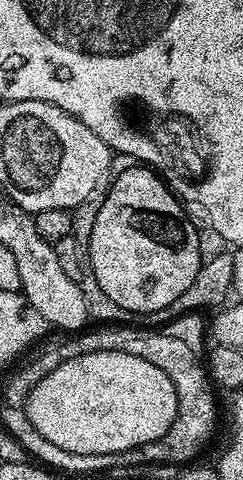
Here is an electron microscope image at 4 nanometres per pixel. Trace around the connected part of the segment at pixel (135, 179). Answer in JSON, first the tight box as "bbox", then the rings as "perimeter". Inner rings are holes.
{"bbox":[87,166,203,318],"perimeter":[[[148,166],[133,167],[137,168],[125,168],[117,177],[115,177],[116,175],[112,177],[112,180],[114,179],[113,185],[110,186],[109,193],[102,198],[101,205],[98,206],[97,213],[93,216],[93,229],[90,230],[89,236],[87,235],[87,243],[89,245],[89,257],[91,258],[91,270],[95,274],[98,293],[102,297],[105,295],[107,298],[106,301],[109,304],[119,306],[127,314],[138,312],[141,318],[148,318],[152,312],[164,312],[165,308],[171,306],[195,282],[195,278],[199,274],[203,263],[200,256],[199,234],[191,216],[185,213],[186,205],[170,191],[165,181],[161,179],[160,175],[154,169]]]}

